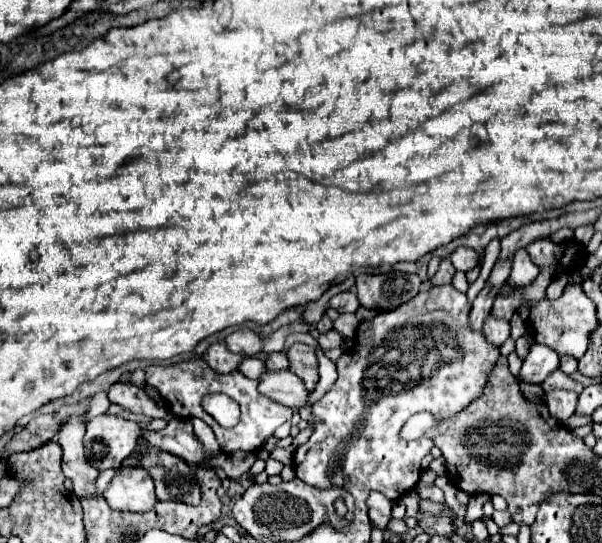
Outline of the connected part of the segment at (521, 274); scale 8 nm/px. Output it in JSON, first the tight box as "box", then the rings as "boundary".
{"box":[509,249,539,287],"boundary":[[[519,249],[513,257],[513,265],[511,265],[511,277],[509,277],[509,283],[515,285],[515,287],[525,287],[529,285],[535,277],[537,277],[539,269],[537,265],[533,265],[531,257],[527,255],[525,249]]]}

